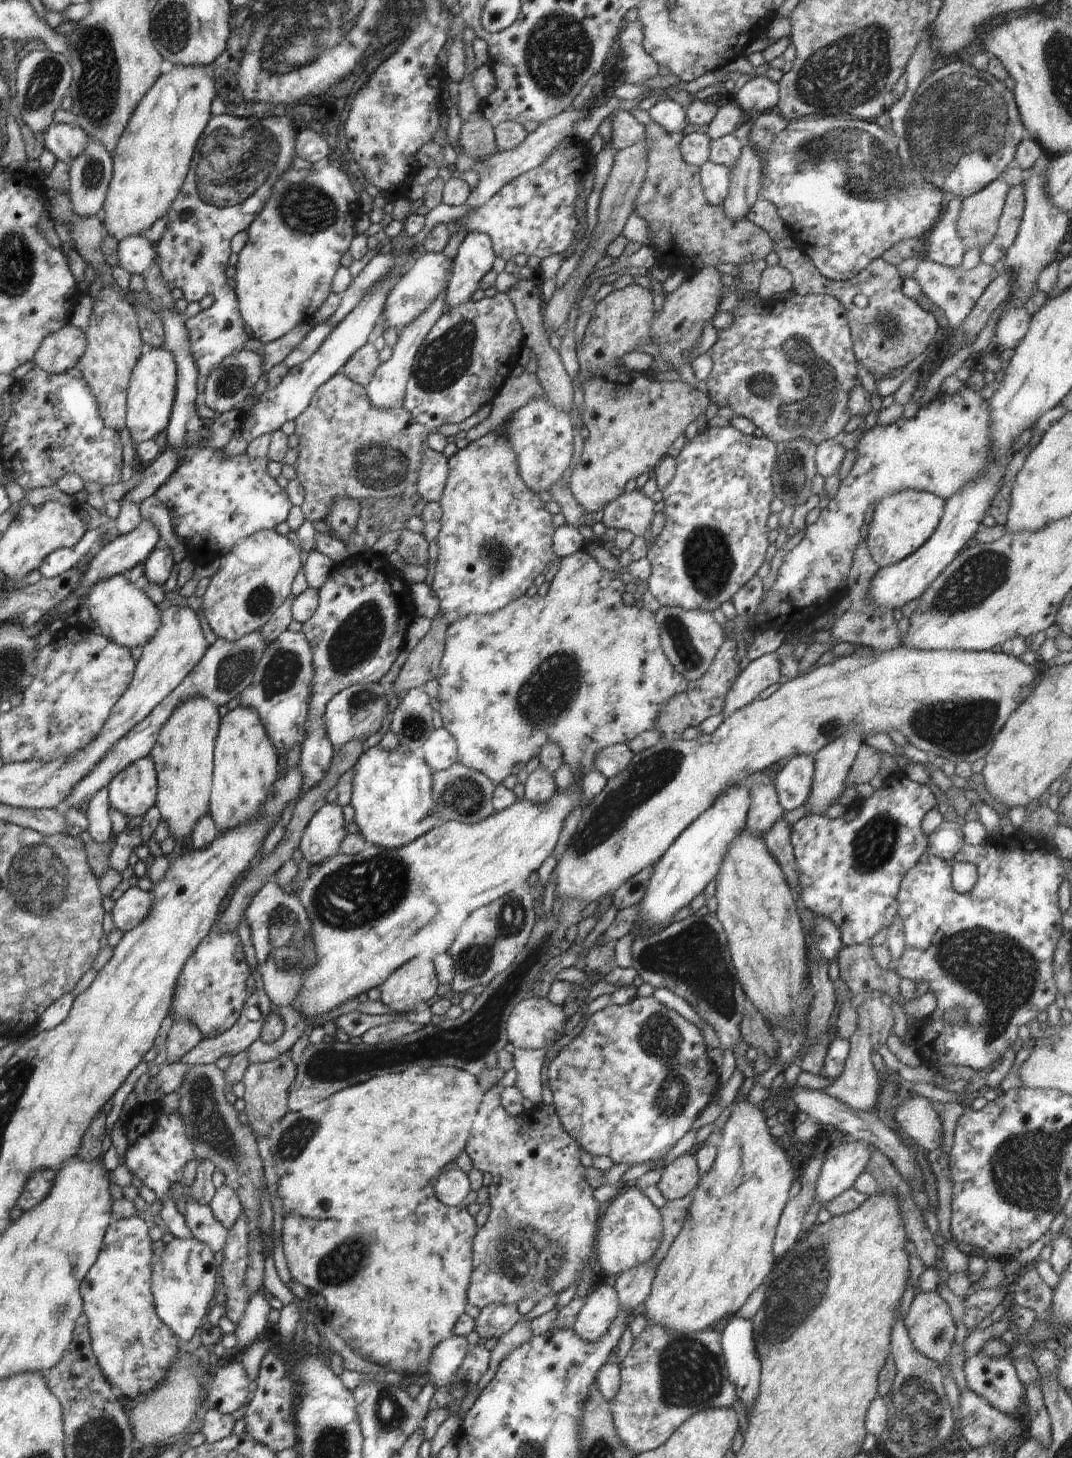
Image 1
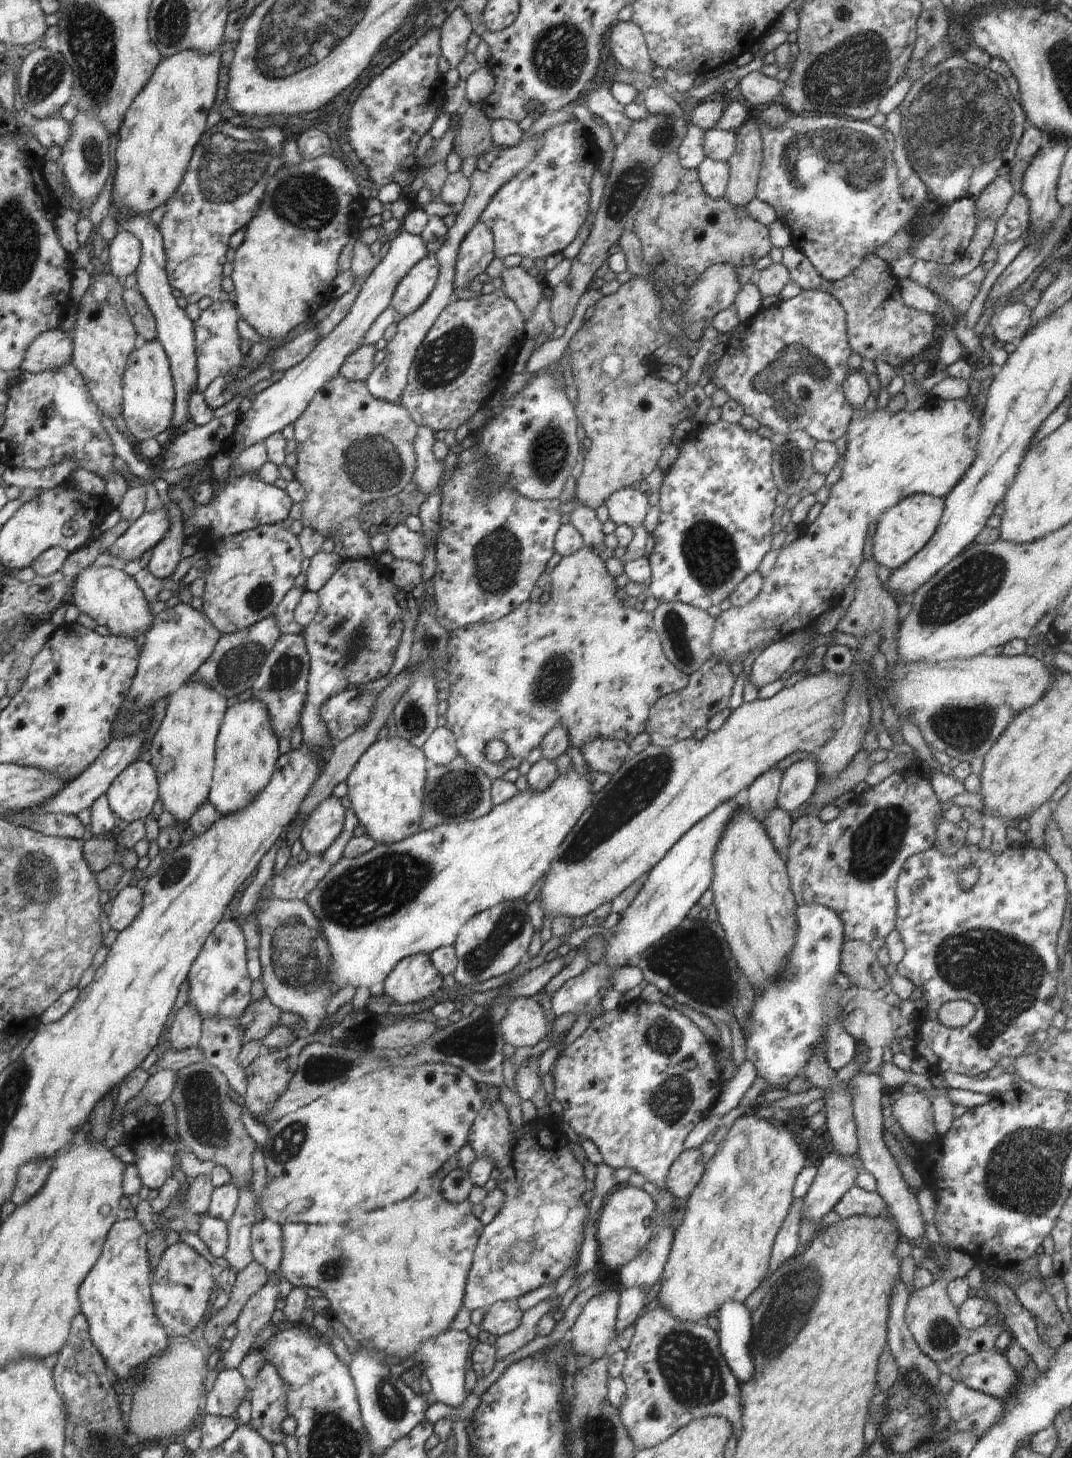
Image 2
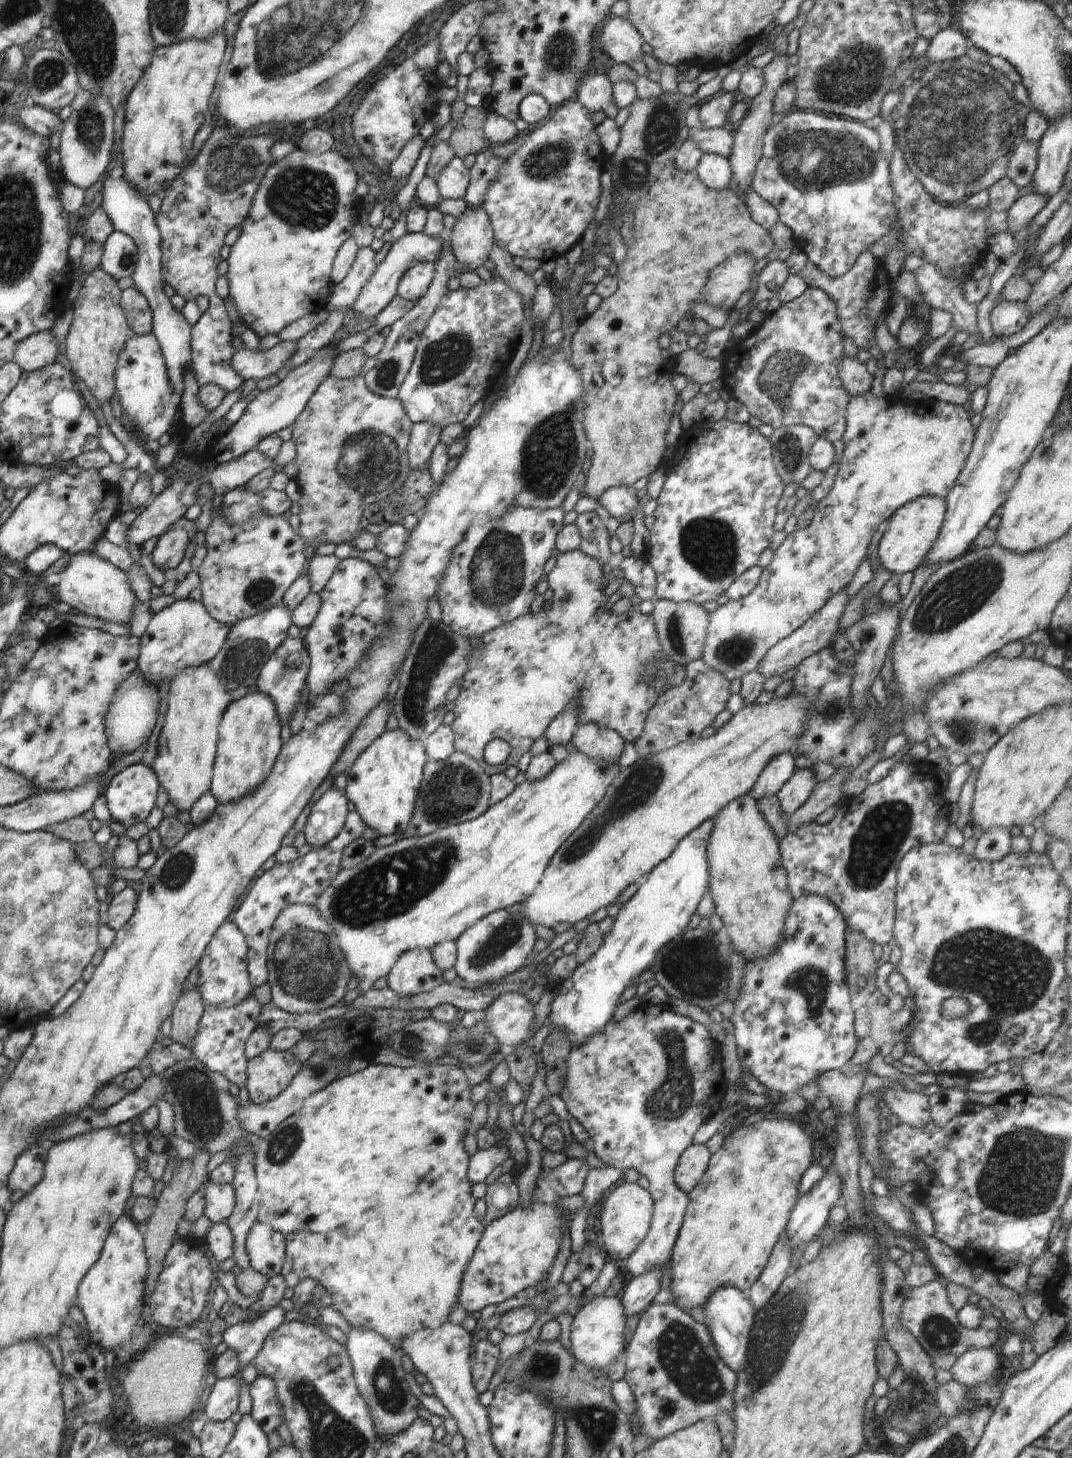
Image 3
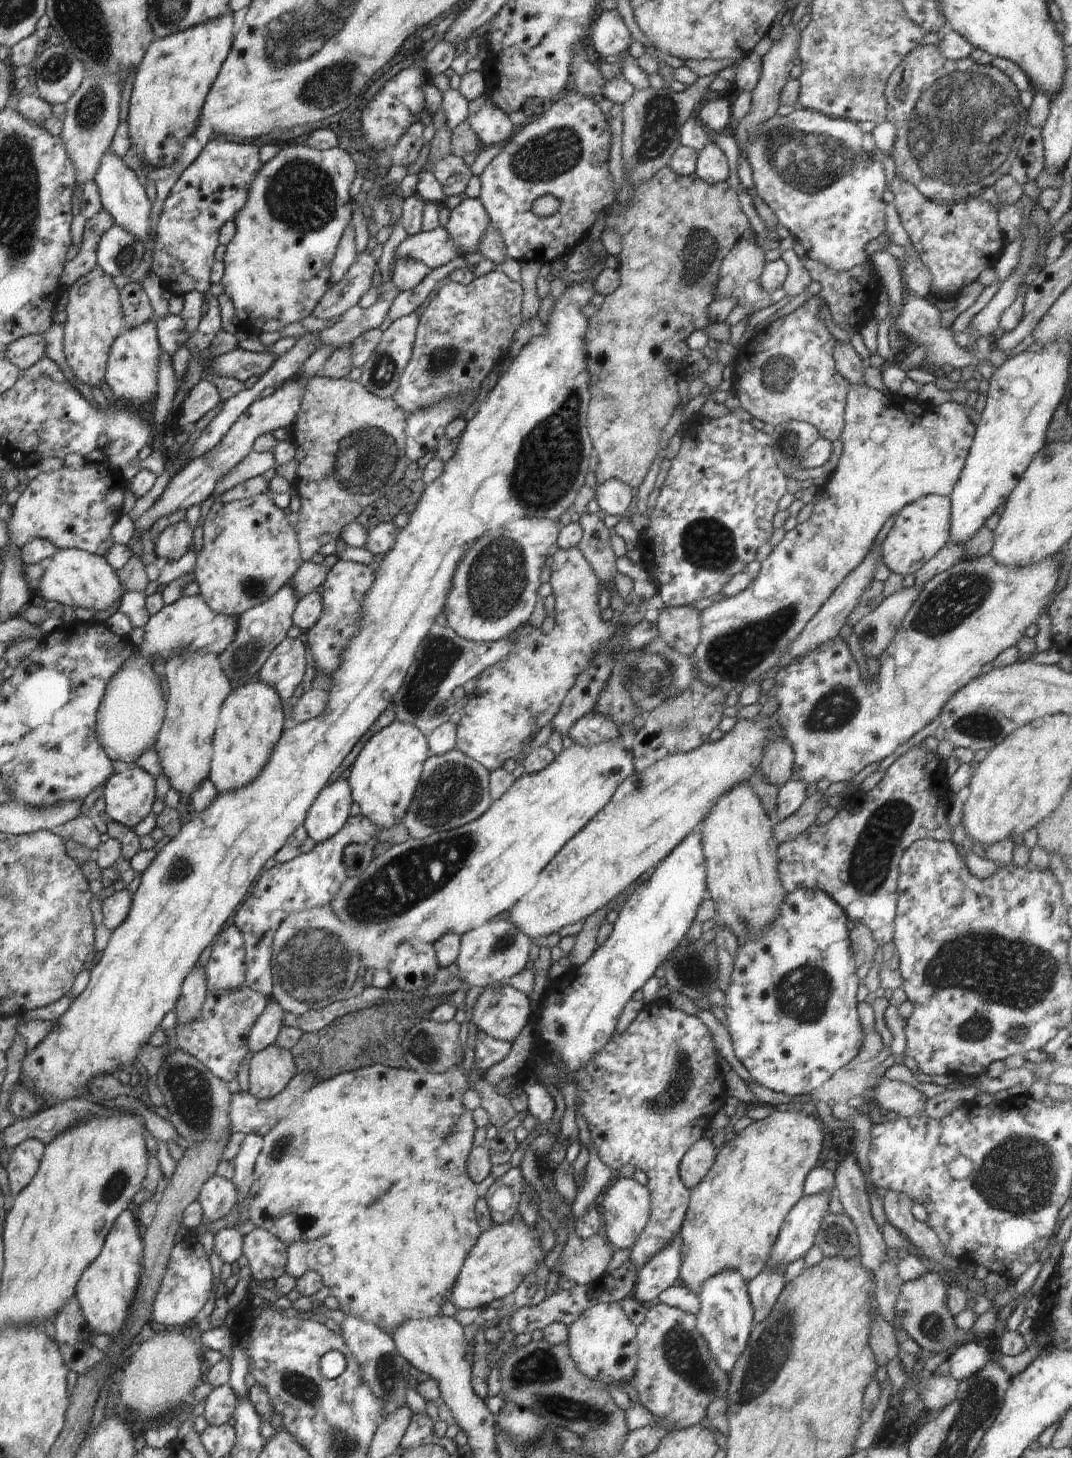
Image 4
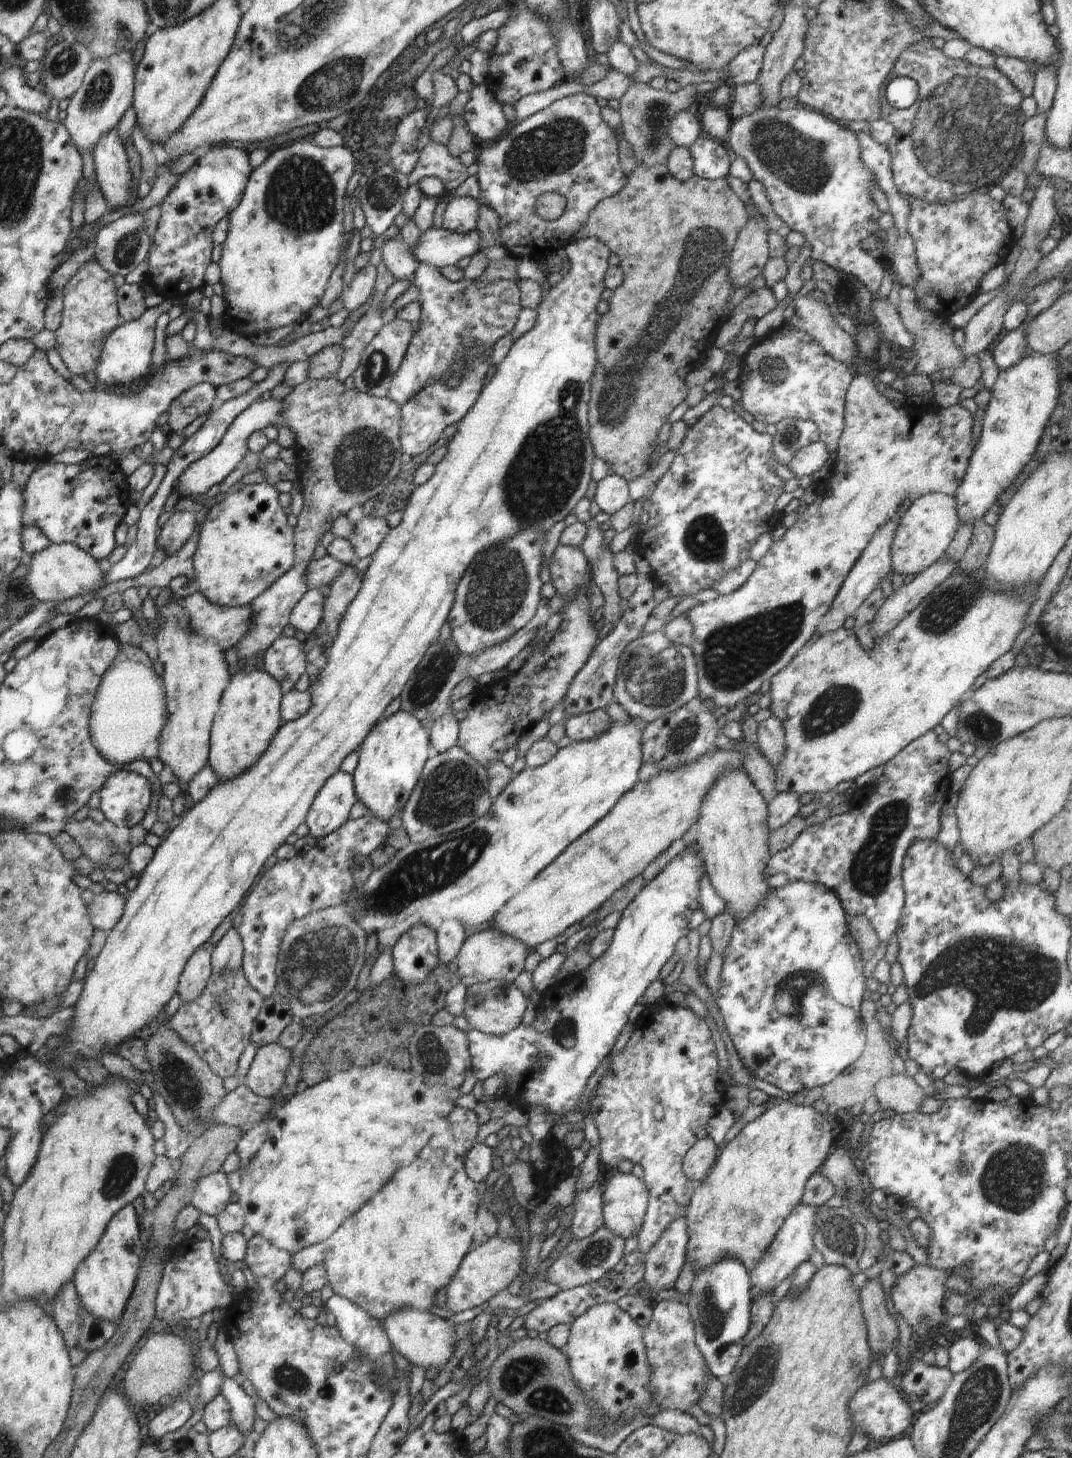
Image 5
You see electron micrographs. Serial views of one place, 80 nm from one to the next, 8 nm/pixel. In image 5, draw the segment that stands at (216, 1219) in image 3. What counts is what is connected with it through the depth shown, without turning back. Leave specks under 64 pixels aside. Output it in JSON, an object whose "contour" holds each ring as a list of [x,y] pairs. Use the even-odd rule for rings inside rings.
{"contour":[[[216,1171],[199,1180],[191,1204],[200,1212],[216,1218],[235,1197],[228,1185],[226,1174]]]}

